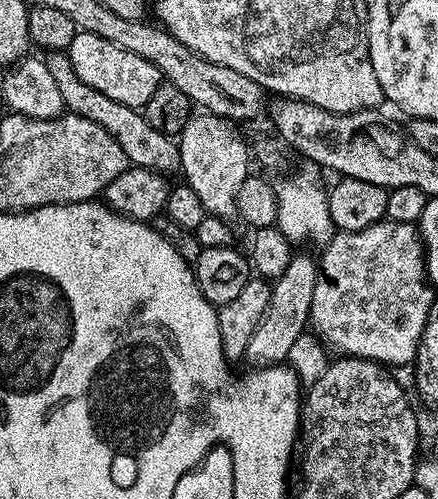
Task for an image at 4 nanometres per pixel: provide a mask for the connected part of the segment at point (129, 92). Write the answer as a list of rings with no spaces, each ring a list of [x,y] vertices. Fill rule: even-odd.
[[[77,31],[74,42],[66,50],[70,62],[74,66],[74,74],[94,86],[94,90],[114,98],[114,102],[122,102],[122,106],[143,109],[146,102],[154,95],[154,90],[162,83],[158,66],[154,62],[146,62],[146,58],[138,58],[138,54],[130,54],[130,50],[122,50],[122,46],[114,46],[114,42],[106,42],[106,38],[98,38],[98,34]]]

